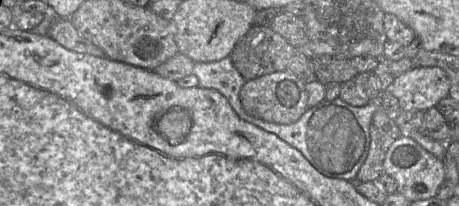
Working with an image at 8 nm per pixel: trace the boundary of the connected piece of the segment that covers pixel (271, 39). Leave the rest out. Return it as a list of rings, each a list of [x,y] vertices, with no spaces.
[[[253,25],[236,43],[229,56],[237,71],[248,81],[269,73],[286,70],[289,61],[296,53],[297,49],[273,31],[270,26]]]

